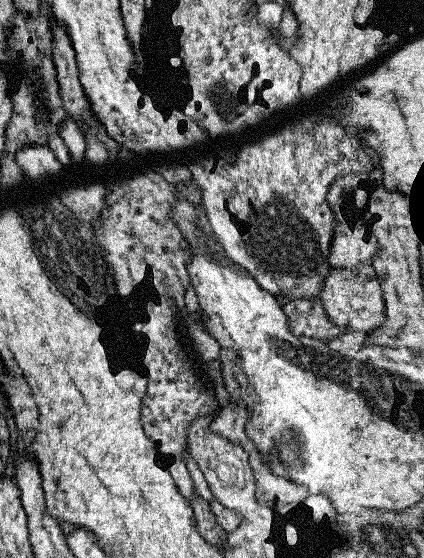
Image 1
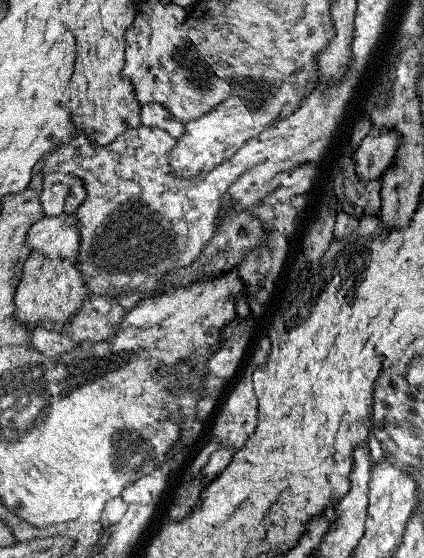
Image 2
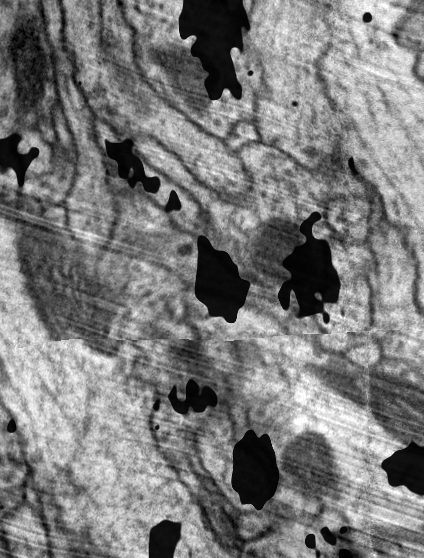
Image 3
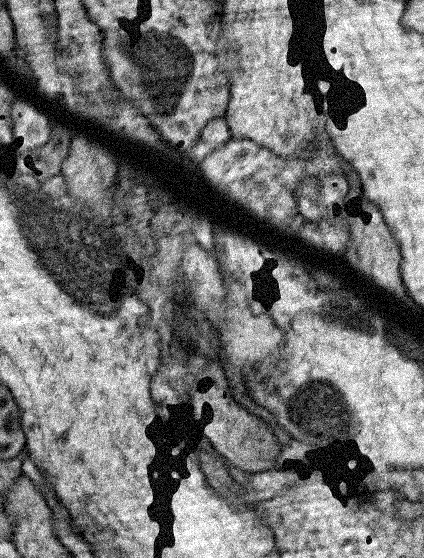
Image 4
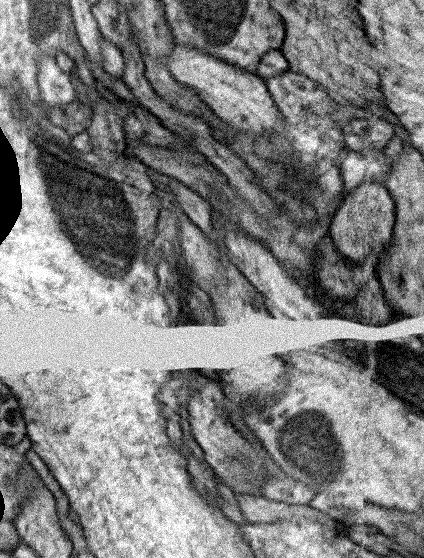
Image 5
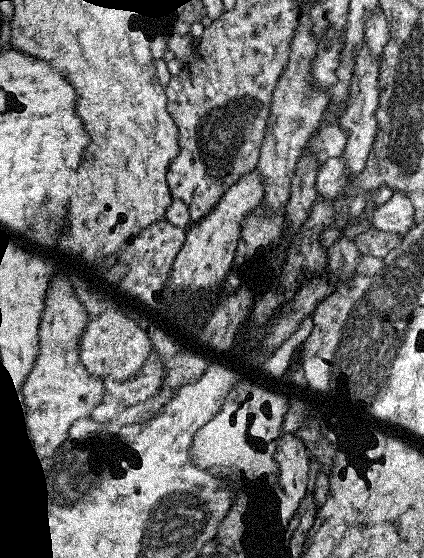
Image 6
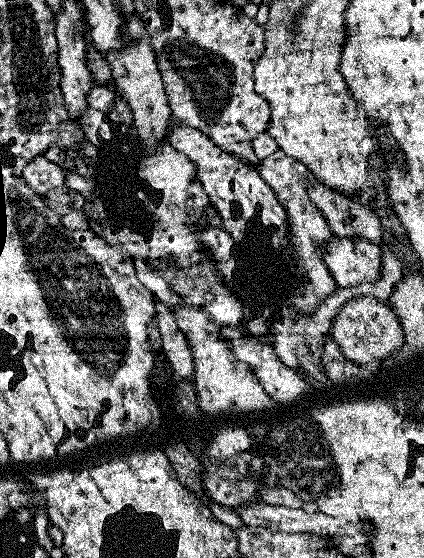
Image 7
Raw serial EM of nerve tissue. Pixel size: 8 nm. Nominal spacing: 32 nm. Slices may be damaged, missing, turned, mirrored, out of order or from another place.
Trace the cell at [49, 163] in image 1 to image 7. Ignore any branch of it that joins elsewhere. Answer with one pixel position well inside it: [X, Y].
[42, 176]

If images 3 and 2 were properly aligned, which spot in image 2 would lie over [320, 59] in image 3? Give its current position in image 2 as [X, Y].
[77, 39]

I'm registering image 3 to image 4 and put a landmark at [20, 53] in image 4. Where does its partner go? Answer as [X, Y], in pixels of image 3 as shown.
[67, 34]

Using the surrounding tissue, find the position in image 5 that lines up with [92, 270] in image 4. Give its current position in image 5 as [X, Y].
[105, 231]

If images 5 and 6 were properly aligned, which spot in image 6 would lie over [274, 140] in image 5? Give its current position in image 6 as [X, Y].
[183, 291]

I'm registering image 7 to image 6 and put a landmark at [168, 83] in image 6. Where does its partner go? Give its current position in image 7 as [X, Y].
[260, 23]

